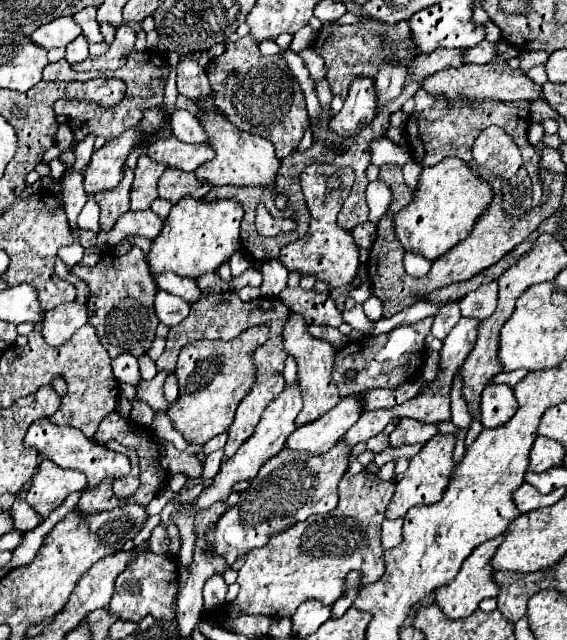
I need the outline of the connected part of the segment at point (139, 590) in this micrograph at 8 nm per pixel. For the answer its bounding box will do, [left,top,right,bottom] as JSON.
[109,551,179,621]

